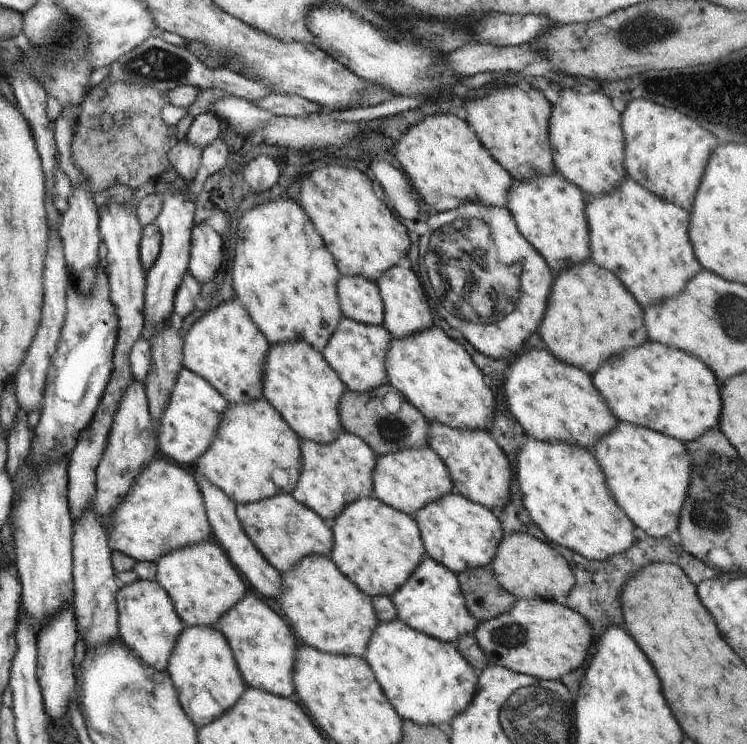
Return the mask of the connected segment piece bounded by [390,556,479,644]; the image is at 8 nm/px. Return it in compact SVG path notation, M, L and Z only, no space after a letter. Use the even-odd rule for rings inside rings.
M426 556L413 571L412 576L390 597L397 610L397 618L418 632L445 643L455 643L460 637L474 634L479 620L474 618L465 605L465 598L456 574L449 568Z

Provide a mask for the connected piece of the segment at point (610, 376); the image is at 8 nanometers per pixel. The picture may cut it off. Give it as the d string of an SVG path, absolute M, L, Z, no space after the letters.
M646 342L616 357L610 357L606 364L600 365L598 372L591 375L598 393L603 394L611 411L619 421L653 431L666 433L680 442L687 443L700 438L708 428L718 426L722 414L722 400L718 392L718 380L708 366L699 358L683 350L662 343Z

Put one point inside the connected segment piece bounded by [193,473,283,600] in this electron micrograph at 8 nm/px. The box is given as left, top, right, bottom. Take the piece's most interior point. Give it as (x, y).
(220, 510)

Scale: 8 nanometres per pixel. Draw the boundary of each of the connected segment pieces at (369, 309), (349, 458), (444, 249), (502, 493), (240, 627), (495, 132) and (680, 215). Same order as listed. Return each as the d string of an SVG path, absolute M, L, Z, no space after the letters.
M360 275L341 276L337 293L344 317L365 325L383 326L384 303L376 282Z
M344 431L327 445L301 439L301 453L303 469L290 494L319 514L326 523L336 519L356 499L373 496L373 473L377 455L363 438Z
M464 202L451 210L433 212L426 226L430 232L420 237L420 264L424 264L428 278L420 282L427 298L434 301L439 316L460 330L478 352L494 360L513 359L532 333L539 332L554 272L520 234L506 208Z
M429 423L427 446L436 451L442 462L448 467L456 492L464 498L485 506L494 512L500 512L509 501L510 464L504 452L490 432L480 429L453 429L440 423Z
M248 593L226 614L222 614L214 628L226 638L246 686L288 698L295 693L293 670L298 646L289 624L284 619L262 598Z
M505 85L478 102L466 102L466 116L461 114L461 117L513 180L530 182L540 174L548 176L556 171L548 136L550 110L552 105L540 90L525 85Z
M626 176L620 186L602 196L586 196L585 203L584 214L588 222L592 262L613 272L643 309L676 298L684 292L688 281L704 269L689 239L689 212L682 206L659 198L632 178Z

